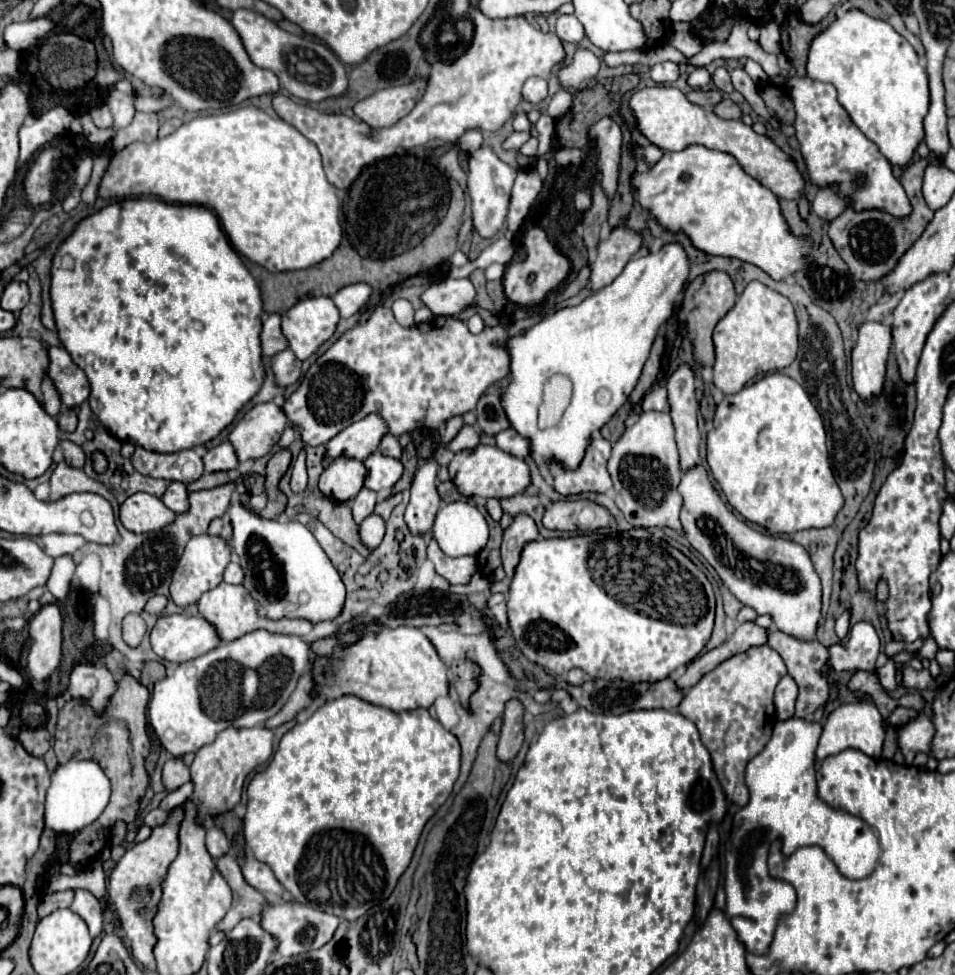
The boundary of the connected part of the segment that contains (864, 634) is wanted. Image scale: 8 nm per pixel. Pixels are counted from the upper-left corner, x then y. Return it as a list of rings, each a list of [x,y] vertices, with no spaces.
[[[856,623],[850,627],[846,647],[842,643],[830,647],[830,667],[836,671],[864,669],[875,671],[876,657],[880,653],[880,639],[870,623]]]

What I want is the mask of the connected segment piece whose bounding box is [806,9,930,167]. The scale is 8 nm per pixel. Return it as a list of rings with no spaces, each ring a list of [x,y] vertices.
[[[852,9],[846,15],[838,17],[824,29],[810,45],[808,55],[808,77],[814,81],[832,83],[838,91],[838,101],[848,111],[850,119],[856,123],[856,127],[872,141],[876,143],[878,151],[898,167],[906,167],[916,147],[924,141],[924,117],[928,115],[930,107],[930,89],[928,89],[928,73],[920,65],[916,51],[912,45],[898,35],[886,21],[872,19],[866,13]]]

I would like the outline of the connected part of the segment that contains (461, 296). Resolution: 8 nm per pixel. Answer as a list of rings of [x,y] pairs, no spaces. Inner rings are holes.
[[[444,279],[440,283],[432,283],[422,295],[422,303],[436,317],[452,317],[464,311],[474,301],[474,285],[470,279]]]

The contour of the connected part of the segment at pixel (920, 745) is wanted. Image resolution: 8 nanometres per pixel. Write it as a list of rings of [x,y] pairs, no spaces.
[[[920,715],[912,723],[898,729],[898,747],[910,759],[918,751],[928,753],[932,741],[932,723],[926,715]]]

